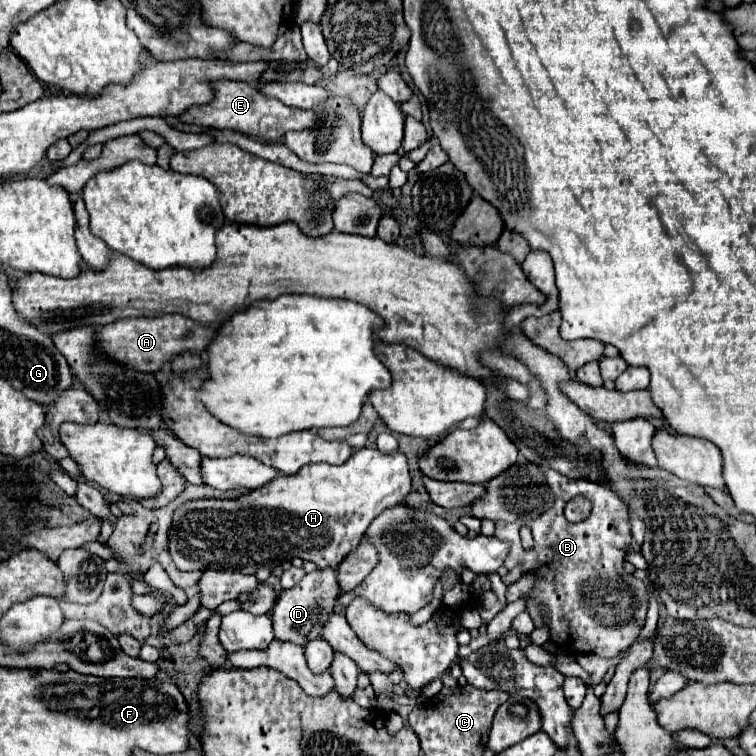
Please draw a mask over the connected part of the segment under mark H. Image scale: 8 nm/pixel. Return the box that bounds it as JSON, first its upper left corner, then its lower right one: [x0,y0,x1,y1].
[168,449,412,575]

